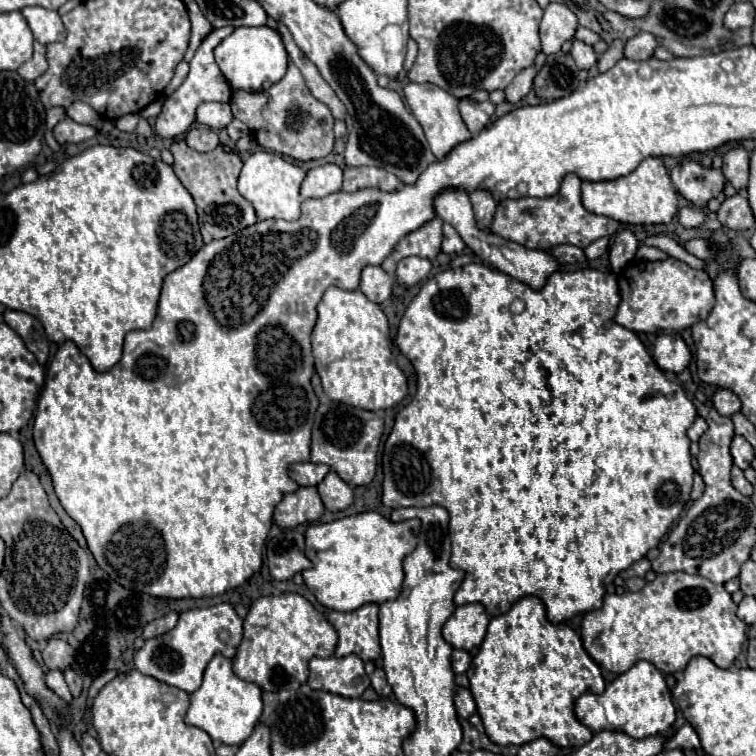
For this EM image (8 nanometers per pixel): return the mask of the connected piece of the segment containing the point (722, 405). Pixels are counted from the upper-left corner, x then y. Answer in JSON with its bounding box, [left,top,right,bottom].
[713,390,741,416]

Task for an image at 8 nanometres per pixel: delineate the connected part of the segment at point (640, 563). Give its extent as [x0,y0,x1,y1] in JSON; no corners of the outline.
[625,558,651,579]

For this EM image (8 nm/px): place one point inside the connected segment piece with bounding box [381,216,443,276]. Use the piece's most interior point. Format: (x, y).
(425, 242)

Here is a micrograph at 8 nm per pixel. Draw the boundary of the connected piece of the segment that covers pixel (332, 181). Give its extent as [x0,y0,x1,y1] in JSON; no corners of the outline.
[301,164,343,198]

